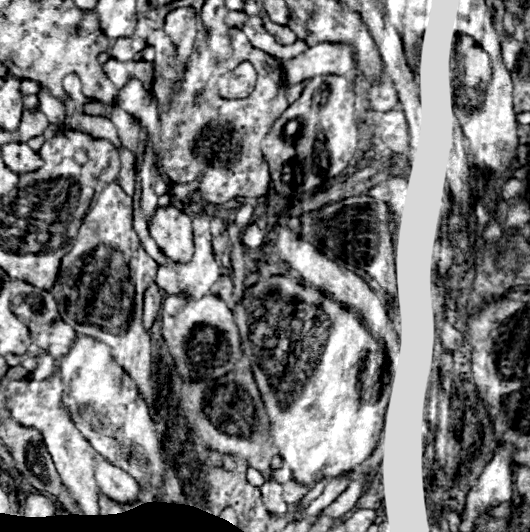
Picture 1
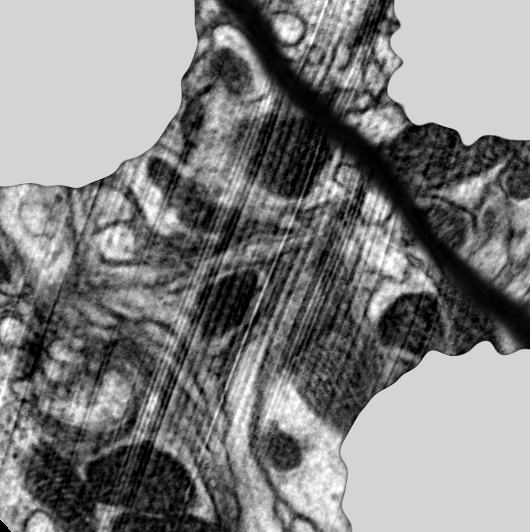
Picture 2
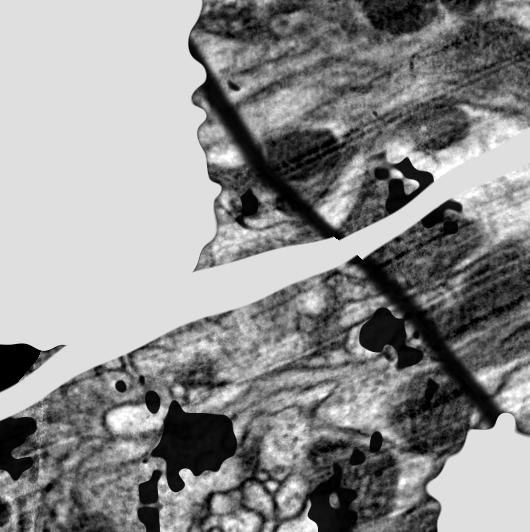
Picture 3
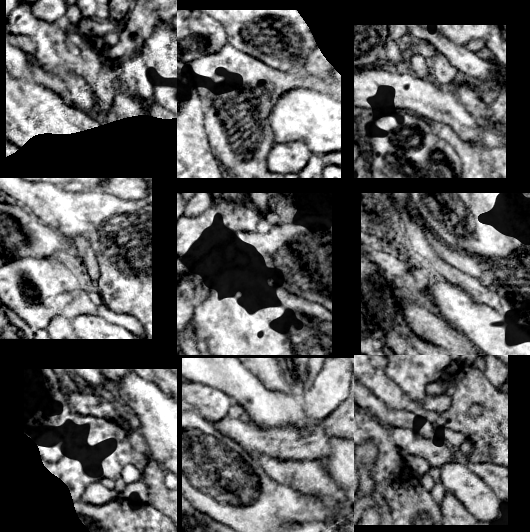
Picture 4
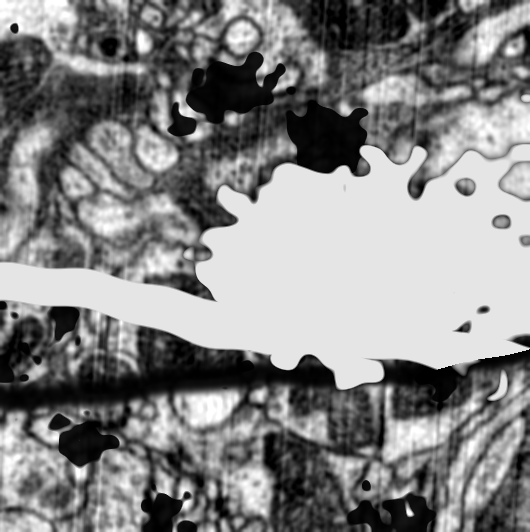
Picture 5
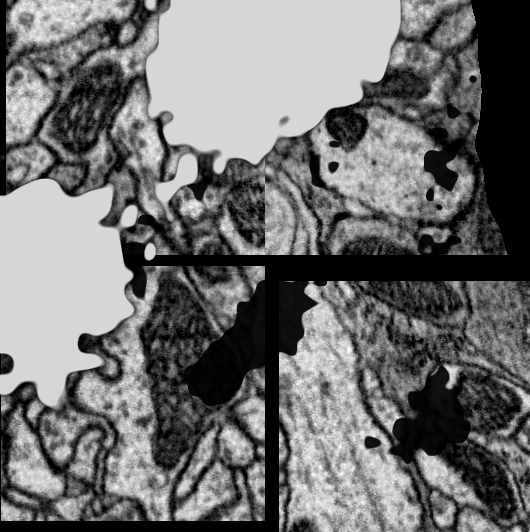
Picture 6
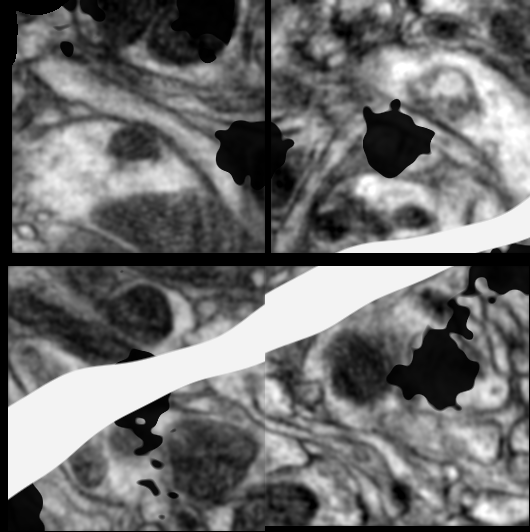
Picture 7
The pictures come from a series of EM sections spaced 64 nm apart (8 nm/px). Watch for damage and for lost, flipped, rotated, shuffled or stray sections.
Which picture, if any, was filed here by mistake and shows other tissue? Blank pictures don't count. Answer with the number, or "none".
6

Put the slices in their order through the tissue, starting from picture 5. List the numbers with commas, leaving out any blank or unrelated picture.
5, 2, 7, 1, 3, 4

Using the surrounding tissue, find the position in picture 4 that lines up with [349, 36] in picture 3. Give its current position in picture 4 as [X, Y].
[419, 323]

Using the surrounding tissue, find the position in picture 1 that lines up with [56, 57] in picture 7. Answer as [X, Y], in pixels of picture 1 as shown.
[472, 472]

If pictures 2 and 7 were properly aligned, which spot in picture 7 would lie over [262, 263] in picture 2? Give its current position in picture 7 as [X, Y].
[278, 228]

